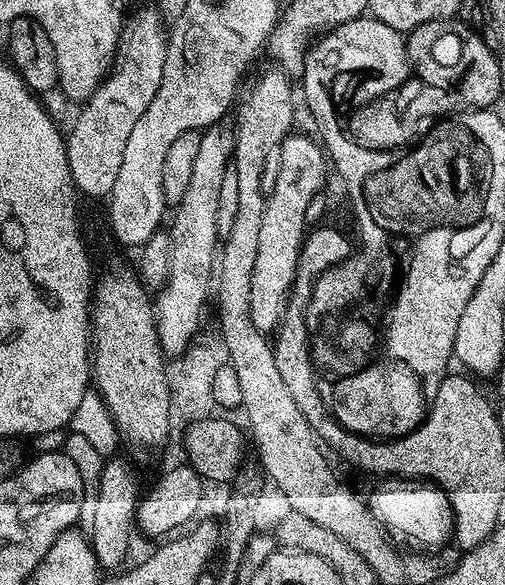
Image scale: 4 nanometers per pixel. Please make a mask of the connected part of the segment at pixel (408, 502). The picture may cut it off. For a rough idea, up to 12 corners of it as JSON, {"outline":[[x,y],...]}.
{"outline":[[432,483],[388,485],[376,520],[420,551],[454,537],[448,498]]}

